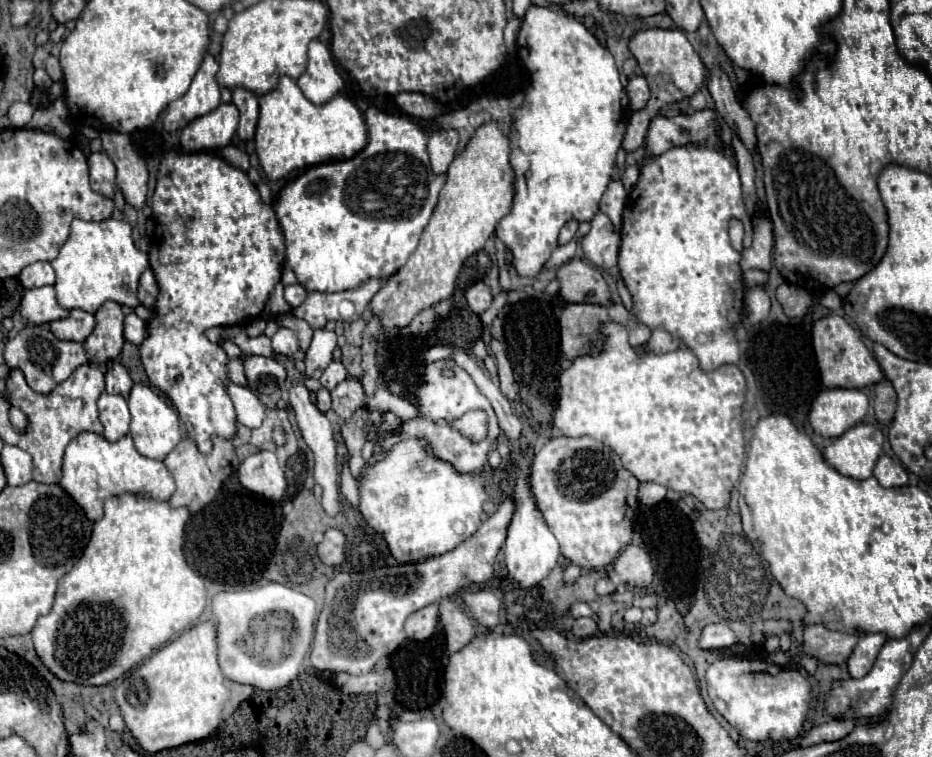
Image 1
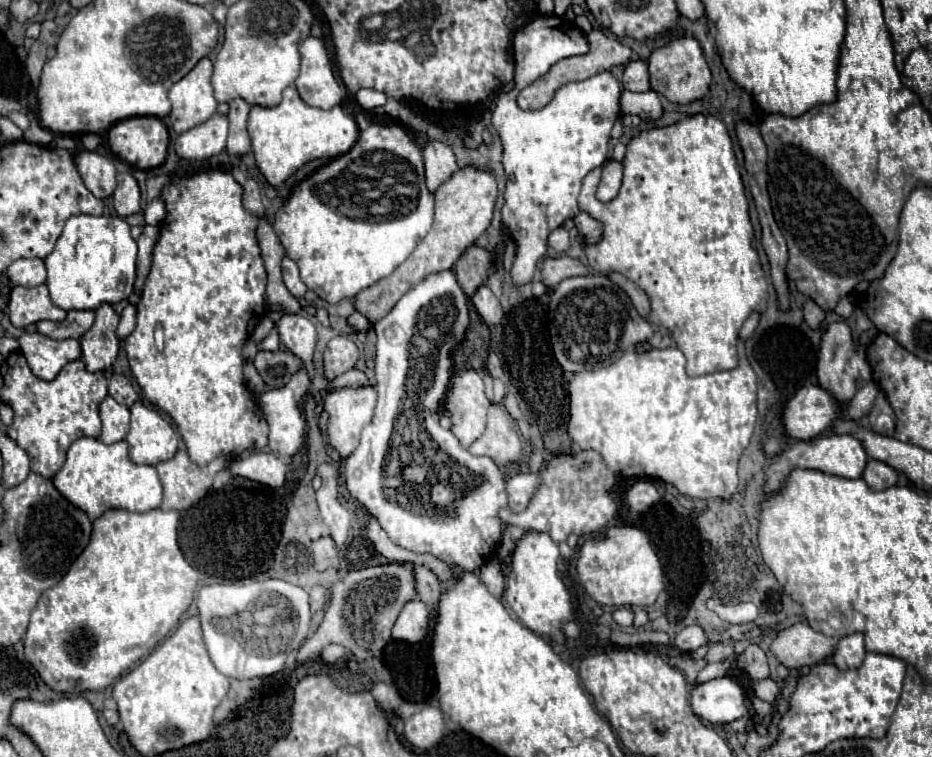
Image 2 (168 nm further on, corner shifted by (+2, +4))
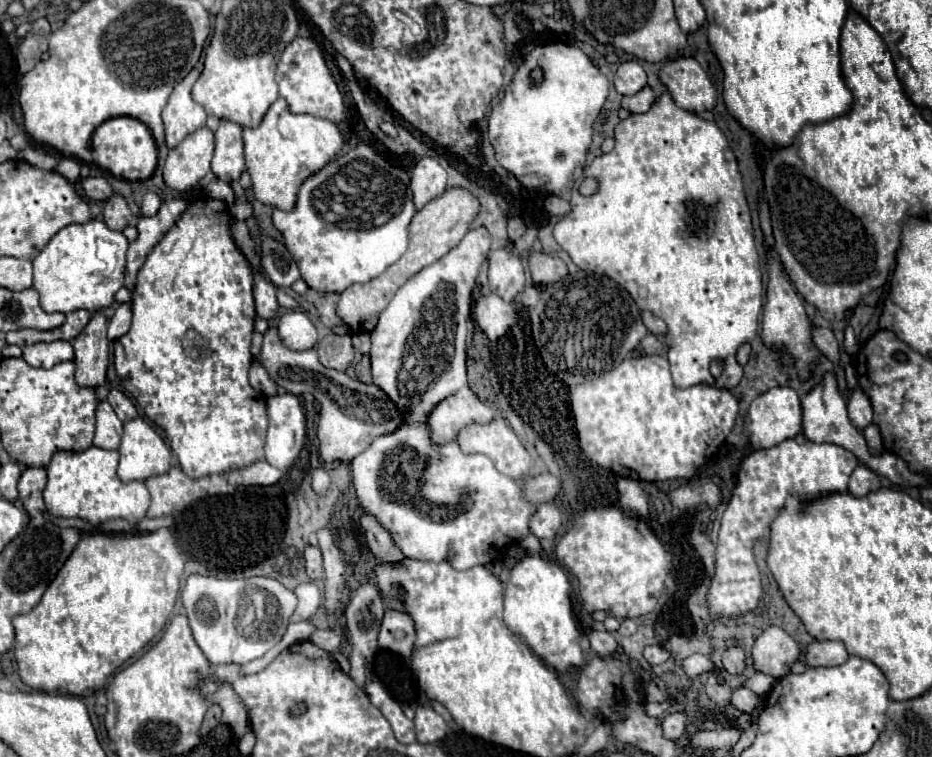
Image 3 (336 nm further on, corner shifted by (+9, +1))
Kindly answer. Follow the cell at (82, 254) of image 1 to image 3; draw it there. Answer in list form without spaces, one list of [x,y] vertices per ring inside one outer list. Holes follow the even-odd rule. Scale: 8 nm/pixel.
[[[91,219],[85,225],[67,225],[63,227],[47,247],[33,259],[33,287],[41,297],[43,311],[47,313],[71,313],[77,309],[101,311],[115,301],[115,293],[123,287],[125,273],[125,253],[129,241],[121,231],[111,231],[103,221]]]

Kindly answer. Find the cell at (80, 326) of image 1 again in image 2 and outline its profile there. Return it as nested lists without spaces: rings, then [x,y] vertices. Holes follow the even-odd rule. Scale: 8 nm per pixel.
[[[70,310],[66,320],[62,322],[44,320],[36,324],[36,330],[54,340],[66,340],[66,338],[78,340],[84,332],[90,330],[92,324],[94,324],[94,310]]]

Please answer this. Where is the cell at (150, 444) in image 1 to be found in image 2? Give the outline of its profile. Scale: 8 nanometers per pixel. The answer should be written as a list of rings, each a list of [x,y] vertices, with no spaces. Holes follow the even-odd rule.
[[[140,400],[130,406],[130,414],[130,432],[126,436],[130,458],[150,466],[170,460],[178,448],[178,434],[172,424],[158,410],[144,406]]]

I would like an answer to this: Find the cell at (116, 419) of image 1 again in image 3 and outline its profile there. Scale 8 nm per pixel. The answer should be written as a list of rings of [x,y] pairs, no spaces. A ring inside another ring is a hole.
[[[101,401],[95,411],[95,447],[101,449],[119,449],[123,435],[123,423],[115,415],[113,407],[107,401]]]

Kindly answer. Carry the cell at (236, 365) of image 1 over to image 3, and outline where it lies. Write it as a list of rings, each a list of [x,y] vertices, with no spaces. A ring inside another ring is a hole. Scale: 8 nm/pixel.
[[[255,361],[255,363],[251,365],[251,369],[249,369],[249,383],[251,383],[251,387],[253,387],[255,391],[263,393],[265,397],[271,397],[271,395],[277,393],[275,381],[269,377],[267,369],[265,369],[261,363],[257,363],[257,361]]]

